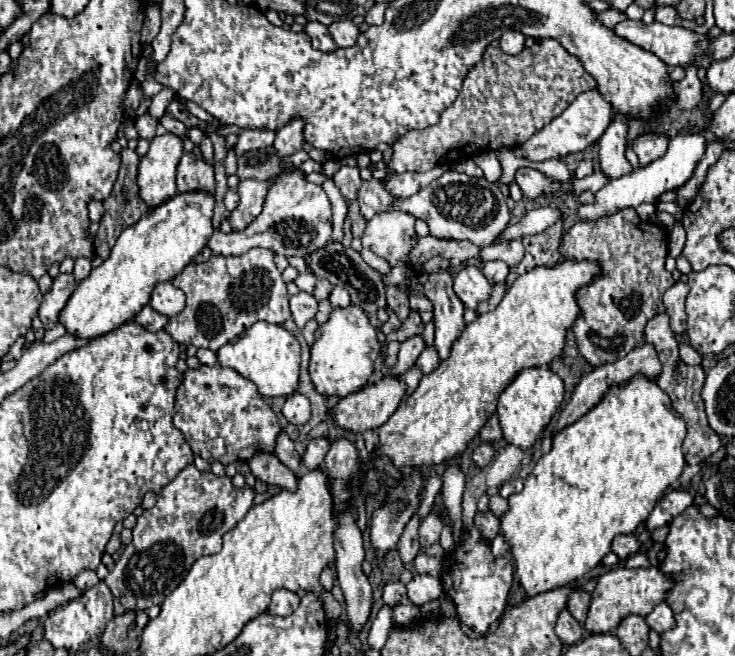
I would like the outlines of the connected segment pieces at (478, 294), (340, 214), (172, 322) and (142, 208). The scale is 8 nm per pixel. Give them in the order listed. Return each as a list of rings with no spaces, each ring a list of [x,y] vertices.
[[[467,266],[465,270],[461,270],[455,276],[453,286],[455,286],[455,294],[467,308],[477,308],[479,302],[489,300],[493,290],[493,284],[475,266]]]
[[[327,180],[323,184],[323,190],[327,192],[329,200],[331,200],[331,208],[333,208],[333,234],[331,234],[331,242],[341,242],[343,240],[343,224],[347,218],[347,202],[341,196],[341,192],[337,190],[337,186]]]
[[[253,248],[245,256],[211,256],[203,264],[189,264],[173,278],[173,284],[183,290],[187,304],[183,312],[169,318],[165,330],[183,346],[209,348],[217,352],[223,344],[241,336],[257,320],[283,324],[291,318],[287,286],[273,262],[273,254],[263,248]]]
[[[125,148],[125,150],[121,152],[121,160],[123,160],[123,162],[121,162],[119,178],[117,178],[117,182],[115,182],[115,186],[113,186],[111,196],[103,202],[105,214],[103,214],[101,222],[99,222],[99,232],[97,232],[95,240],[93,240],[95,254],[101,256],[103,260],[111,254],[111,248],[113,248],[113,244],[117,242],[117,236],[119,236],[127,226],[135,224],[135,222],[149,210],[149,206],[147,206],[147,204],[141,200],[141,196],[139,196],[139,186],[137,186],[137,166],[139,166],[139,156],[137,156],[137,152]]]

